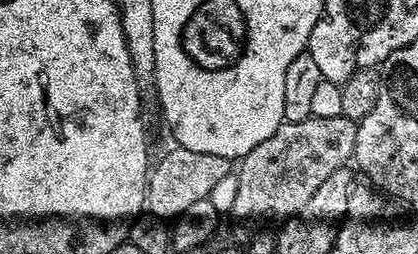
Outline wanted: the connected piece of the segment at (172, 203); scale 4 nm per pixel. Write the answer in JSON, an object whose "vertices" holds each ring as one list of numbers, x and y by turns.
{"vertices":[[177,146,172,148,161,159,152,163,149,172,149,183,145,185,145,206,148,213,154,218,162,220,176,219,177,215,187,212,190,204,195,204,195,200,203,200,212,195,215,184,219,184,219,180,223,180,223,176,231,173,230,159,223,156,215,156,211,152,191,152,187,148]]}

